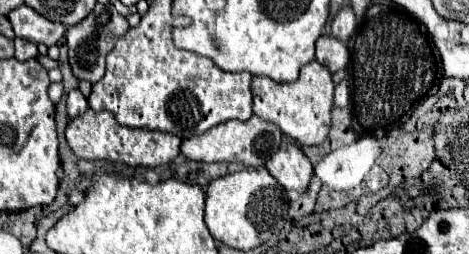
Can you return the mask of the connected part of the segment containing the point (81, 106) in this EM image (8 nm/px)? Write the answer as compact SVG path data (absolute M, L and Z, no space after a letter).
M79 88L69 90L69 94L67 94L67 114L69 114L69 118L83 114L87 108L89 108L89 104L87 104L85 96L79 92Z

